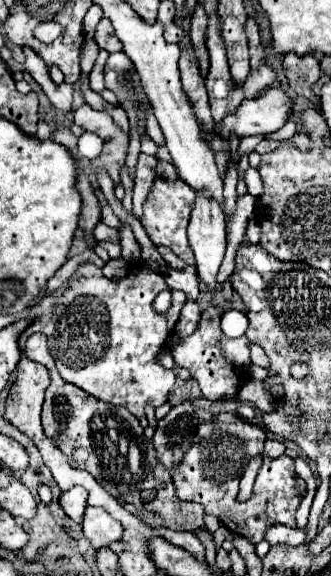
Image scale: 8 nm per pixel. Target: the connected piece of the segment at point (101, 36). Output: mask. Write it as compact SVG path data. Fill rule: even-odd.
M104 17L98 27L96 27L96 37L94 41L98 43L98 47L106 49L108 53L114 53L114 51L122 51L122 43L118 41L118 37L114 35L114 29L110 25L110 21Z

